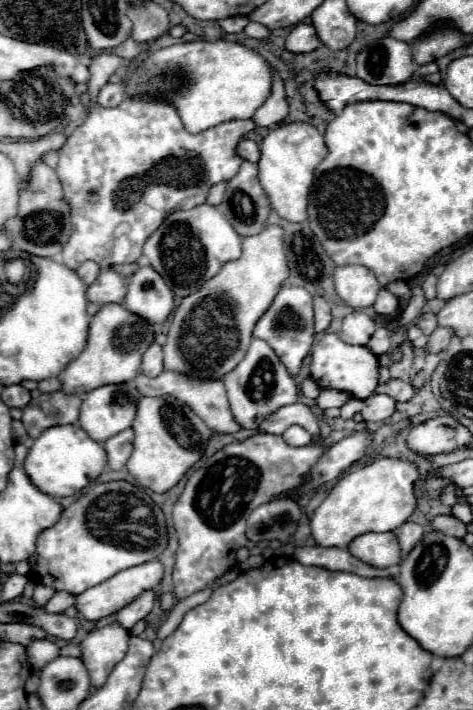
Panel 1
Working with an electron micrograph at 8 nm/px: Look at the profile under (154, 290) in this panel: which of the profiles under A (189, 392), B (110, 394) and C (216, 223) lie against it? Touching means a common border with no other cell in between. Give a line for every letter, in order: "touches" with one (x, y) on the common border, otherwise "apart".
A: apart
B: apart
C: touches (159, 275)

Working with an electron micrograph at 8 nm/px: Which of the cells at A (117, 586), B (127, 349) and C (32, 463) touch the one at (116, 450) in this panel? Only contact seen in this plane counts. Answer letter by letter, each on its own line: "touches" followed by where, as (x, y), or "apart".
A: apart
B: apart
C: touches (105, 455)

